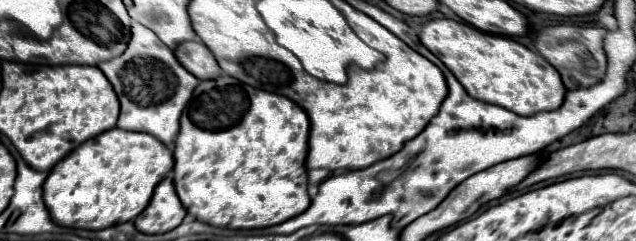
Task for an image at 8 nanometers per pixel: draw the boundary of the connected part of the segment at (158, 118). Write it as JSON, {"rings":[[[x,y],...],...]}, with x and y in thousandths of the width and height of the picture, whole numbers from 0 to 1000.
{"rings":[[[209,95],[206,170],[193,228],[153,270],[175,336],[190,419],[190,477],[184,527],[197,544],[222,544],[244,560],[259,602],[272,602],[281,552],[281,485],[297,427],[310,328],[275,245],[272,212],[222,95]]]}

